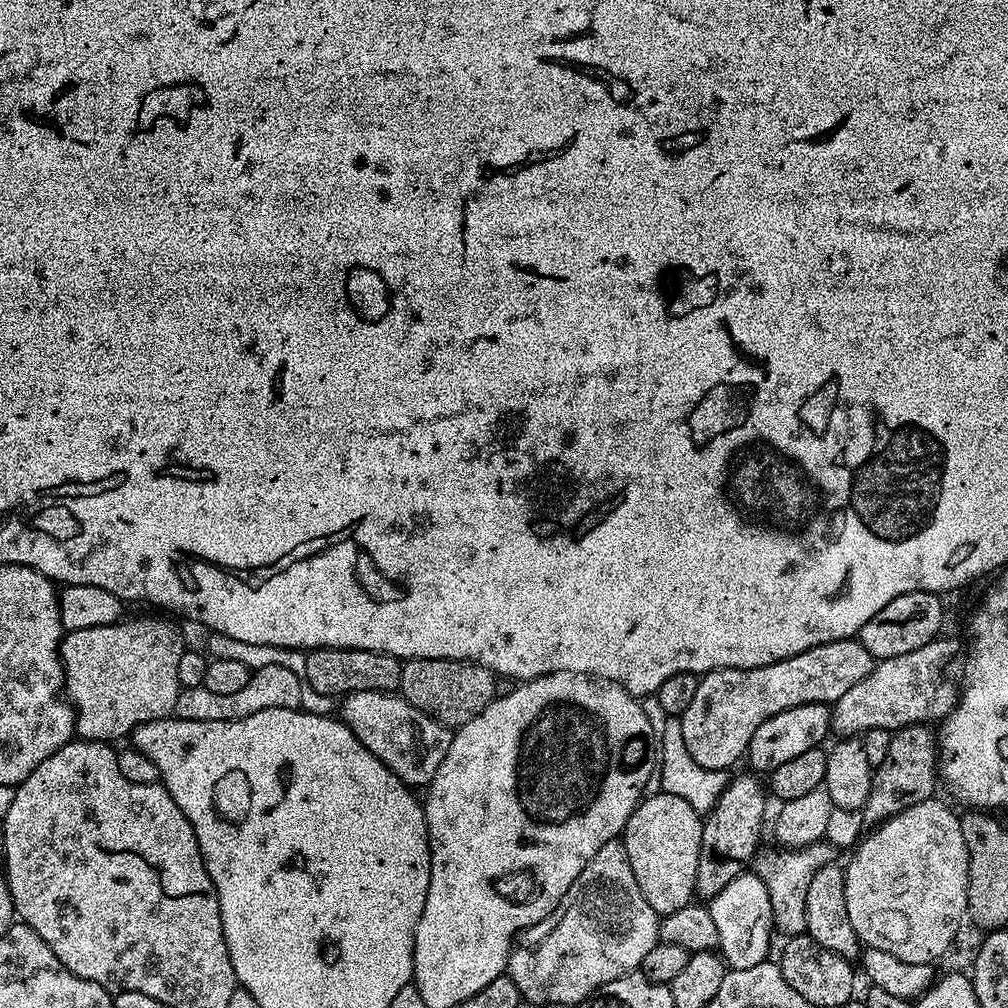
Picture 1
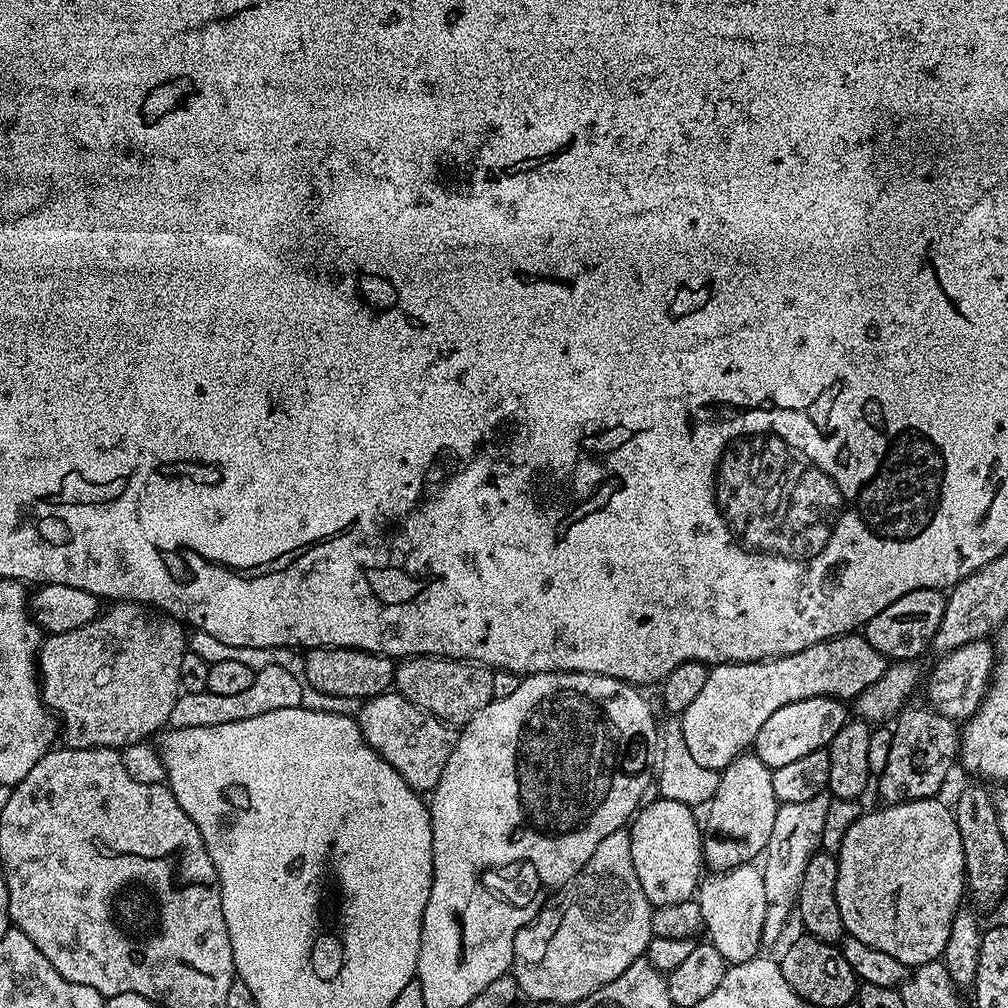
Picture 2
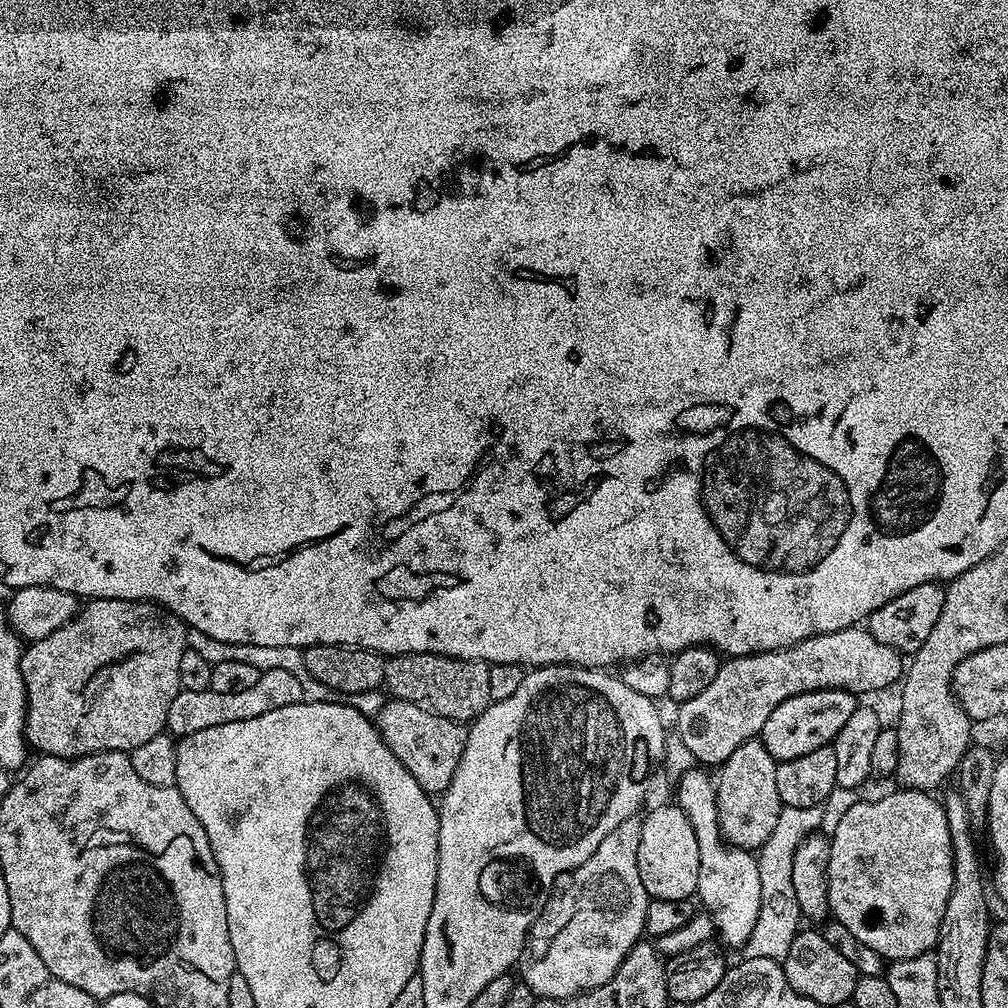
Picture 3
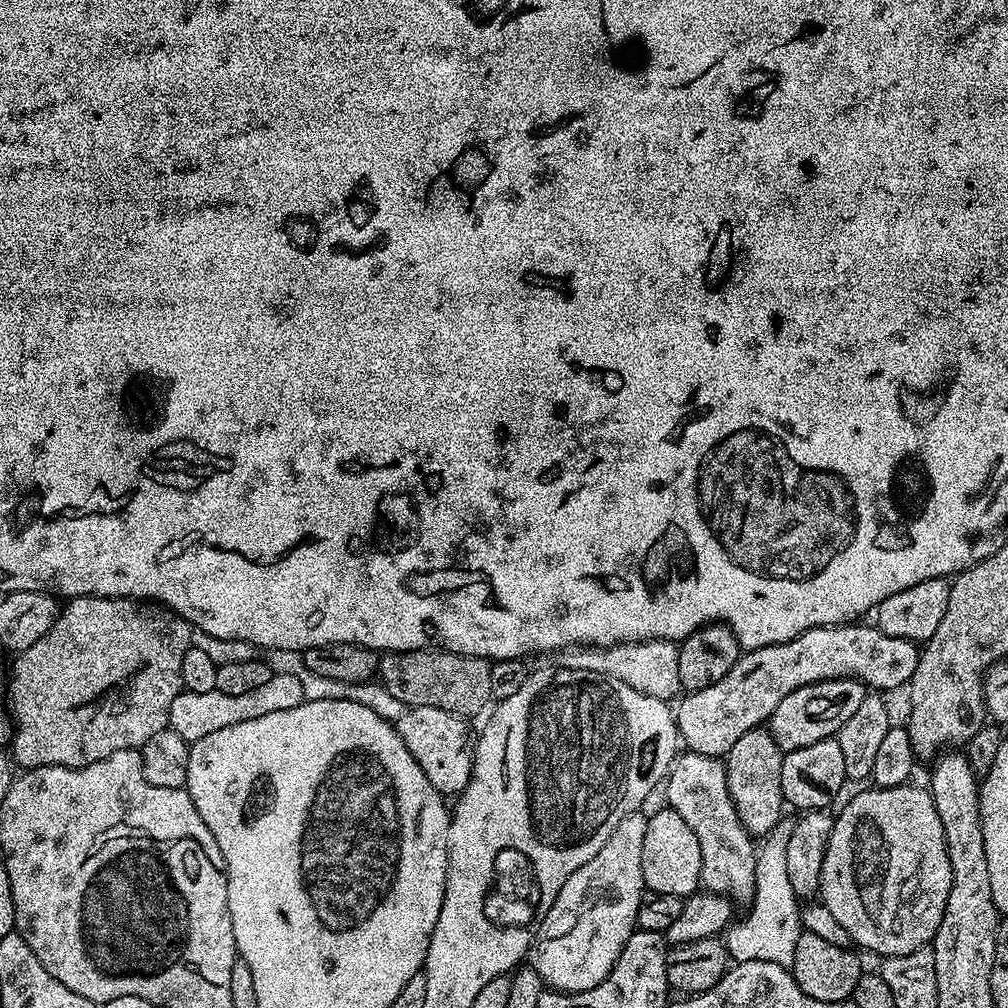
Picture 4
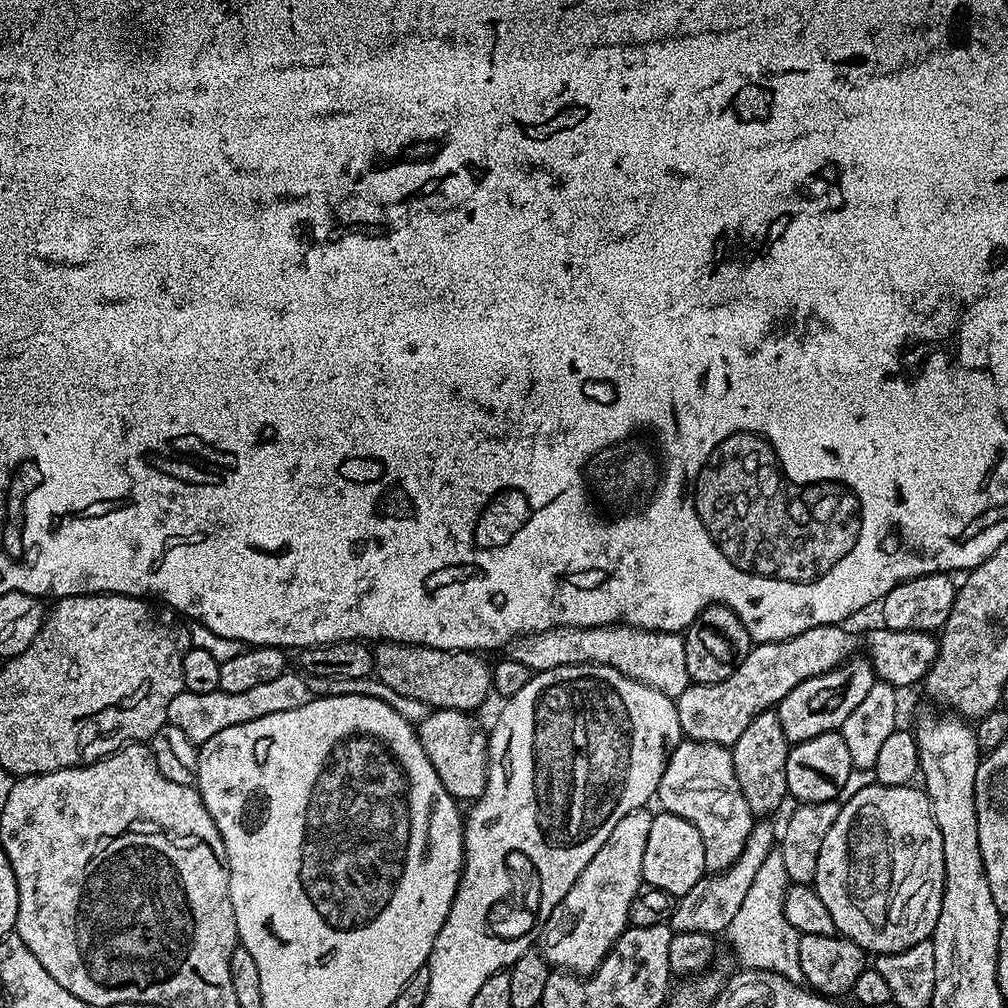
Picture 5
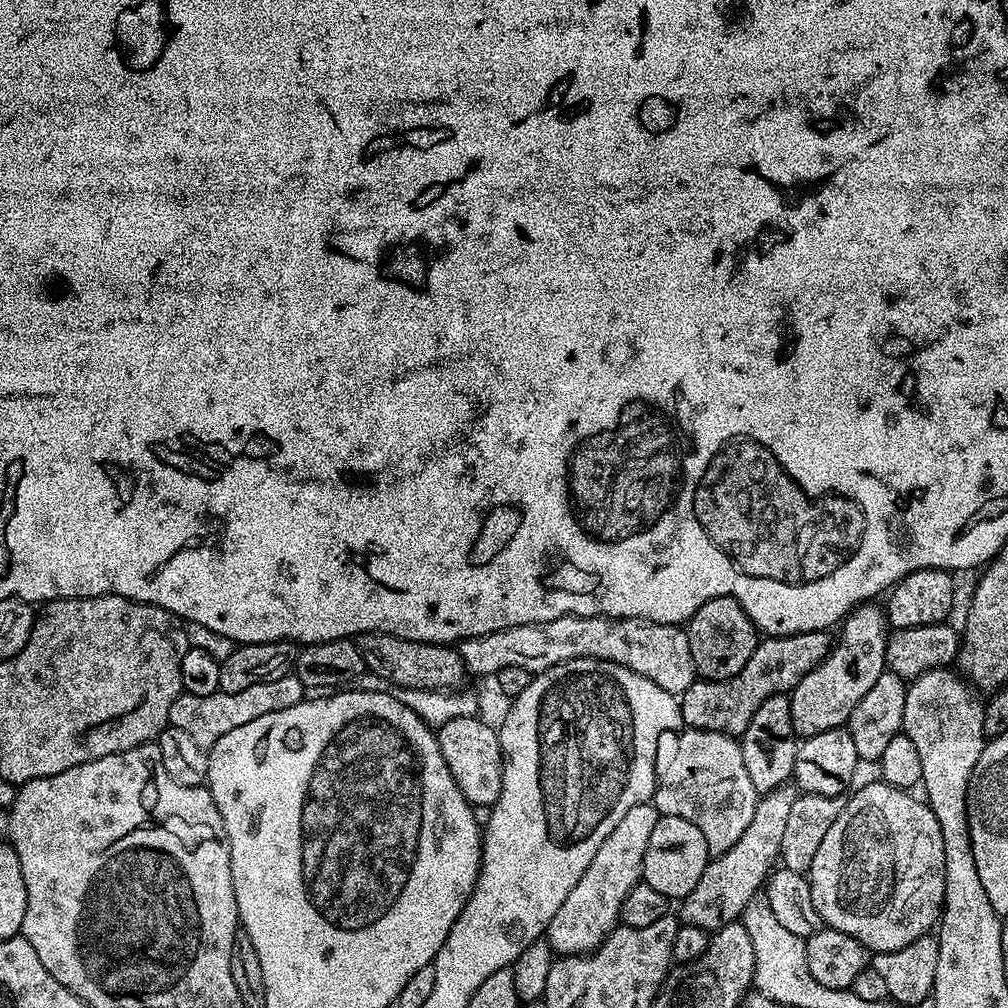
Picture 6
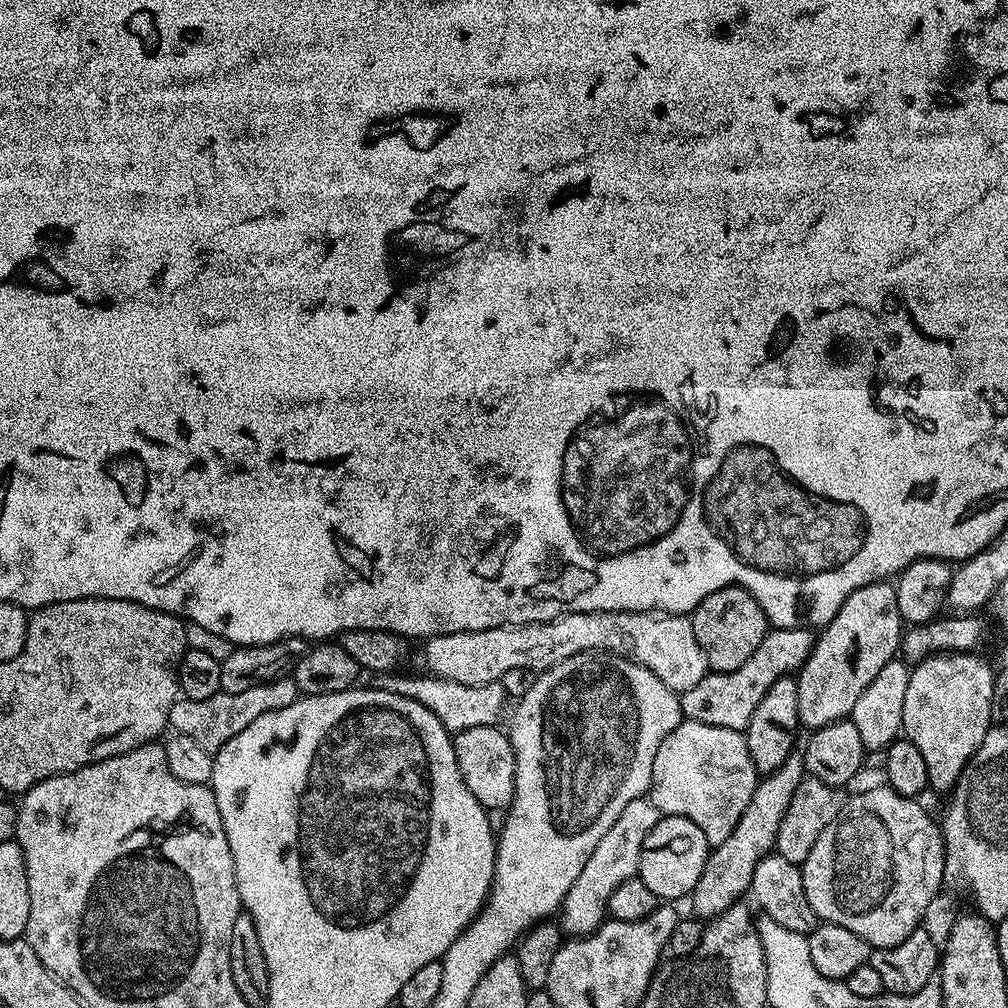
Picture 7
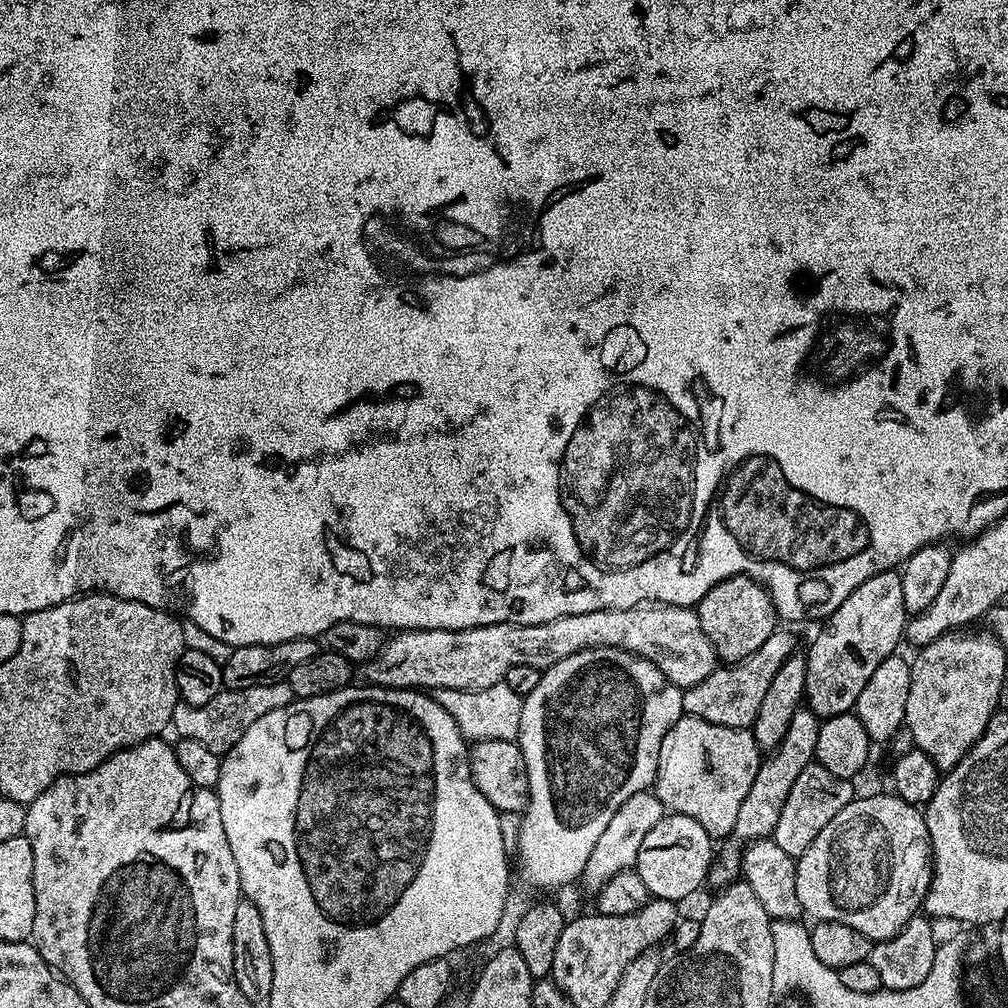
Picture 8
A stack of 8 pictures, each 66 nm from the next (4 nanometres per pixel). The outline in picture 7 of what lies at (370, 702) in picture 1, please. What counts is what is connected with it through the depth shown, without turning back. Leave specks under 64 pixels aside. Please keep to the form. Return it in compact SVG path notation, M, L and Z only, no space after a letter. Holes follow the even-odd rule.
M474 726L455 733L456 757L462 778L478 798L483 808L489 810L507 809L512 802L514 786L516 785L516 755L512 749L509 733L500 729L500 726Z

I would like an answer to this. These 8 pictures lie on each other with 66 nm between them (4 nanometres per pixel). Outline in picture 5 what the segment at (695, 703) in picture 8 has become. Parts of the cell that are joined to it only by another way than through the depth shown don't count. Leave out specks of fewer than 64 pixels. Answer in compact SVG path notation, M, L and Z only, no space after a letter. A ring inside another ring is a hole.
M823 624L817 628L806 630L789 640L756 644L747 658L740 663L738 670L734 670L734 674L730 674L730 678L717 684L689 683L687 690L682 695L675 697L681 733L687 739L698 742L710 742L725 746L736 744L738 738L742 738L742 730L746 730L746 726L750 726L750 722L754 722L754 718L758 718L758 714L779 706L782 698L786 698L786 694L790 694L790 690L794 690L794 686L806 682L818 674L826 674L830 670L834 670L855 653L852 651L856 648L856 640L846 629L847 627L835 624Z

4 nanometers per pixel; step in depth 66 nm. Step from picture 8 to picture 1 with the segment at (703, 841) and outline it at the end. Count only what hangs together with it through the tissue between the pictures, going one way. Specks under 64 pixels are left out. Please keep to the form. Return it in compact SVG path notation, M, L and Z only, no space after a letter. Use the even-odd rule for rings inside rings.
M659 790L653 792L653 796L645 795L630 814L622 843L626 858L630 858L630 870L634 870L638 890L642 890L642 898L646 898L656 915L663 918L689 907L696 896L704 820L686 798L674 798L674 794Z

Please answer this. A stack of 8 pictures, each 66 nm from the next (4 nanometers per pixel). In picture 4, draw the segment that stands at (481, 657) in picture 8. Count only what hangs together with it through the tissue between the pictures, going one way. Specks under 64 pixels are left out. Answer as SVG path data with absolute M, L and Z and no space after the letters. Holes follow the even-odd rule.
M643 640L629 644L615 644L609 648L575 644L569 648L559 649L554 659L557 660L555 663L559 667L566 670L590 670L598 674L606 674L610 678L618 678L618 682L626 682L626 686L638 690L638 694L646 694L650 698L672 702L682 692L678 682L679 653L680 649L673 641Z

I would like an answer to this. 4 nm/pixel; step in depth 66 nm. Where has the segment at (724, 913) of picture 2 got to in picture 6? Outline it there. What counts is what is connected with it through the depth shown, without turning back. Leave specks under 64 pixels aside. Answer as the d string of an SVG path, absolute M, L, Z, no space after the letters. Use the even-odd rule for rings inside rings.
M685 727L658 738L654 803L661 810L670 810L671 815L686 818L686 822L694 822L694 826L702 830L702 838L706 838L709 857L726 854L726 850L730 850L730 846L742 838L746 826L750 826L750 818L754 818L757 799L758 793L750 782L750 774L746 774L746 762L742 762L742 750L737 737L728 736L725 732Z

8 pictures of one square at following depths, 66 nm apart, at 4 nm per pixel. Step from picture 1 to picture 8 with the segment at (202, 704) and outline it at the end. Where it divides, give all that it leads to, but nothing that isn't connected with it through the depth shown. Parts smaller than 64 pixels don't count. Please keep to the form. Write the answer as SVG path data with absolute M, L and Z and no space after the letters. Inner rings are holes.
M275 680L273 684L262 686L250 686L246 690L225 690L202 706L178 702L174 706L171 727L176 728L177 737L202 742L202 746L214 750L216 756L223 757L224 753L232 749L234 742L238 742L238 738L242 738L242 734L246 734L246 730L250 730L250 726L258 722L258 718L270 714L270 710L278 710L292 703L293 699L290 686L284 680Z

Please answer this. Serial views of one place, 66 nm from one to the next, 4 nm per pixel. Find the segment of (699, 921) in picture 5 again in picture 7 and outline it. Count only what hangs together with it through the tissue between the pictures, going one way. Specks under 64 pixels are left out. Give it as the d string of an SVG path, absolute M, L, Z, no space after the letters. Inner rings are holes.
M793 754L786 758L786 762L782 762L782 766L778 766L778 770L767 773L757 783L754 794L750 794L750 806L742 810L742 818L738 818L738 826L734 826L734 834L730 834L726 842L715 845L708 853L702 878L698 878L690 894L692 908L697 912L693 913L697 917L721 916L723 912L730 910L730 906L745 899L744 896L752 887L756 864L775 849L782 818L789 809L794 792L805 777L803 755Z

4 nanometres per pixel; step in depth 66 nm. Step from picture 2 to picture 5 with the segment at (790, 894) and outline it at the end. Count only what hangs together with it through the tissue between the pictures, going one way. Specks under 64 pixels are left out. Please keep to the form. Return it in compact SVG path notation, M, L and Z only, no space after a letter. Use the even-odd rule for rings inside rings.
M773 850L766 856L758 875L754 877L754 886L746 890L742 907L730 921L726 939L732 943L732 952L741 960L744 968L773 972L787 980L800 982L804 979L802 966L798 966L798 942L801 934L794 930L794 926L790 926L790 922L786 922L784 913L784 899L789 883L782 854L779 850Z

